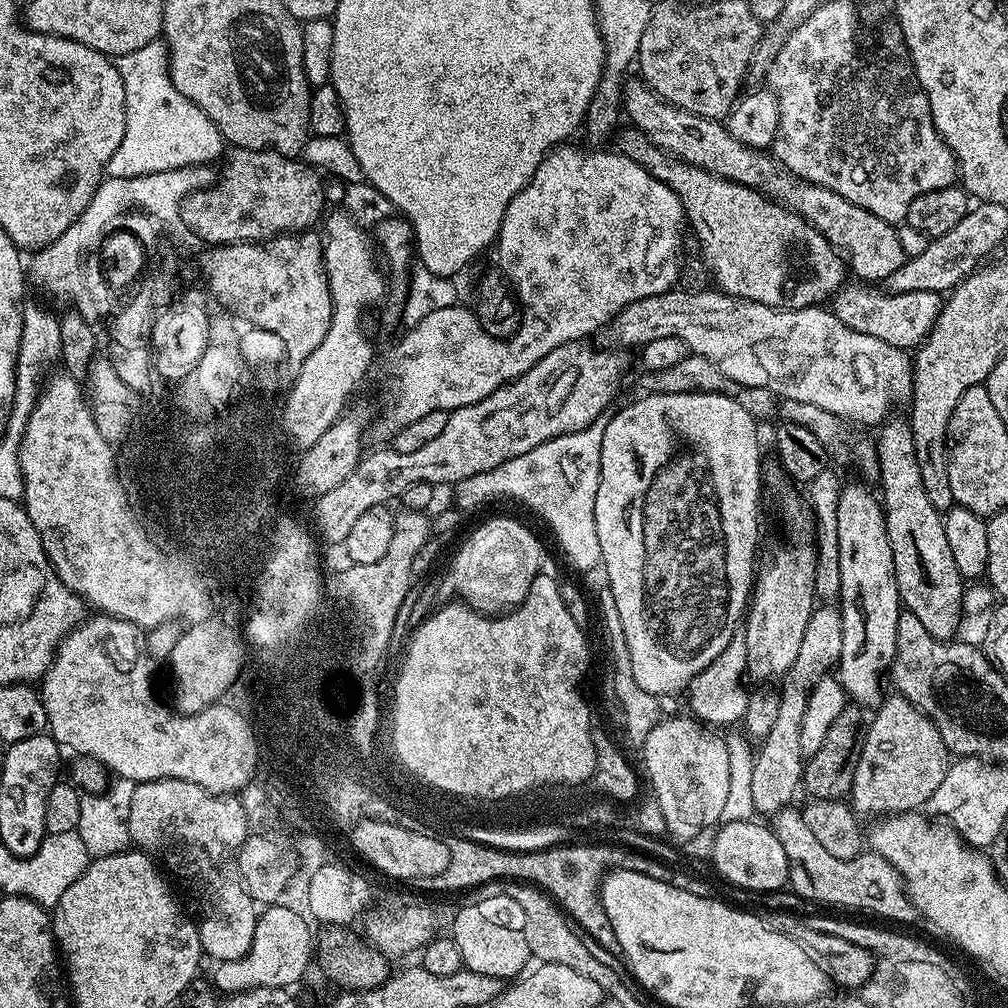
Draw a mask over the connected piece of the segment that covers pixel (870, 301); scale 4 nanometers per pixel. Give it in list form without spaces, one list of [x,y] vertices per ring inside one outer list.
[[[864,282],[845,283],[830,300],[830,311],[850,330],[858,330],[858,334],[870,334],[870,338],[879,338],[890,346],[905,350],[923,344],[941,307],[942,296],[939,292],[889,292],[883,287],[869,286]]]

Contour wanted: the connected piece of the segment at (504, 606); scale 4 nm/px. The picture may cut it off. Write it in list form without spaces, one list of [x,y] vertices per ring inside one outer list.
[[[492,518],[463,542],[442,584],[442,592],[446,598],[457,593],[476,612],[499,615],[524,600],[534,578],[540,574],[541,564],[542,544],[526,525],[514,518]]]

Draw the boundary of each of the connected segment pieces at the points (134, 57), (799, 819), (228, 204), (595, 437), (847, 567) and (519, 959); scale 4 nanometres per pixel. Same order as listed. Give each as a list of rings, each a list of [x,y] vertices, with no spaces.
[[[155,40],[142,50],[134,50],[130,54],[119,57],[115,61],[120,71],[122,86],[126,90],[126,134],[122,134],[122,146],[114,150],[114,158],[110,158],[106,169],[107,175],[116,178],[134,178],[140,175],[150,175],[155,172],[178,170],[180,167],[190,167],[196,164],[211,165],[222,156],[220,144],[222,137],[218,126],[210,122],[210,118],[190,98],[176,92],[168,73],[168,45]]]
[[[787,806],[775,813],[771,817],[770,827],[776,833],[778,842],[782,842],[782,850],[786,850],[788,884],[801,900],[837,904],[840,908],[861,908],[864,912],[873,912],[888,920],[917,919],[918,913],[904,891],[904,881],[896,868],[875,850],[861,851],[852,860],[834,858],[834,854],[830,854],[830,850],[826,850],[826,846],[814,838],[810,826],[806,826],[803,811],[796,806]]]
[[[237,148],[231,149],[232,153],[225,155],[222,160],[224,164],[224,172],[222,168],[222,175],[217,179],[214,186],[209,186],[203,191],[191,192],[180,204],[180,212],[178,215],[179,222],[185,224],[194,235],[200,240],[205,240],[205,245],[219,246],[221,244],[251,244],[253,242],[263,242],[271,240],[273,236],[282,236],[285,234],[299,234],[305,230],[313,227],[312,223],[319,221],[326,212],[326,201],[324,199],[324,182],[321,173],[317,169],[304,163],[303,159],[293,158],[291,156],[283,156],[277,152],[271,151],[267,148],[262,150],[254,150],[253,148]]]
[[[595,420],[582,430],[556,436],[552,440],[542,442],[542,446],[534,446],[526,454],[518,458],[510,458],[510,462],[502,462],[489,472],[474,474],[474,478],[466,478],[455,485],[456,504],[460,508],[472,508],[475,504],[484,504],[487,500],[496,500],[499,496],[509,496],[528,508],[533,508],[546,523],[552,527],[564,556],[580,572],[588,572],[591,568],[601,567],[602,546],[598,546],[598,530],[594,526],[594,498],[598,494],[600,481],[600,459],[602,458],[602,434],[605,421]]]
[[[845,483],[837,500],[842,648],[834,675],[844,687],[845,697],[861,706],[881,703],[880,672],[887,673],[896,657],[898,618],[902,611],[884,510],[877,493],[873,489],[872,492],[864,484]]]
[[[472,904],[457,910],[456,917],[452,920],[450,935],[454,942],[458,942],[458,950],[462,950],[464,968],[474,974],[486,974],[490,978],[508,982],[519,977],[533,959],[519,927],[511,928],[508,924],[499,924]]]

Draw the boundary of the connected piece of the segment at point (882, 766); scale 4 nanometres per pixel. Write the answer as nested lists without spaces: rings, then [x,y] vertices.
[[[892,694],[892,697],[887,700],[888,697],[875,709],[876,717],[873,720],[871,717],[854,760],[850,807],[861,817],[864,815],[872,816],[871,818],[884,818],[889,814],[923,809],[934,794],[934,790],[942,786],[942,778],[946,778],[946,770],[950,763],[948,747],[942,742],[932,719],[922,714],[922,710],[915,708],[902,695]]]

